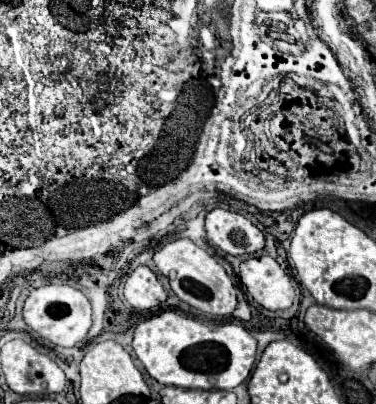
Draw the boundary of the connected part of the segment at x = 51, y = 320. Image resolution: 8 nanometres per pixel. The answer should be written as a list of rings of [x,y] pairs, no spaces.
[[[47,284],[41,288],[35,288],[23,306],[23,318],[31,326],[31,330],[51,344],[57,346],[77,346],[85,340],[89,328],[91,328],[91,304],[87,296],[65,284]]]

